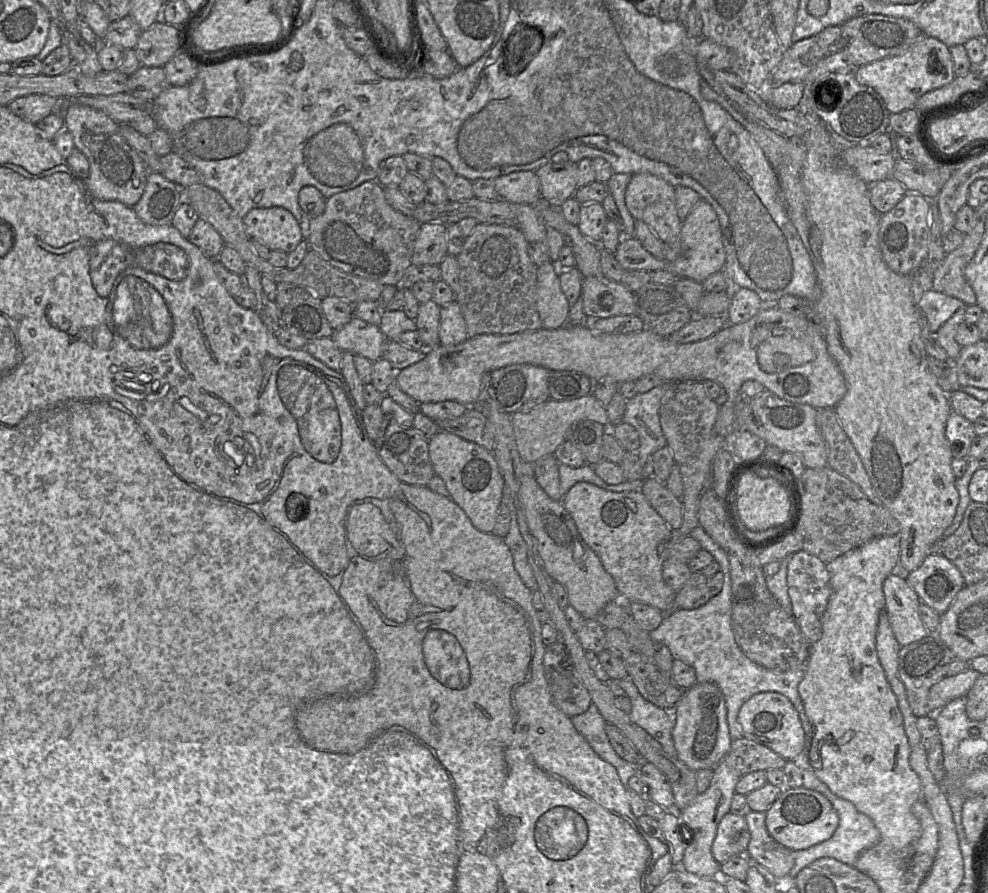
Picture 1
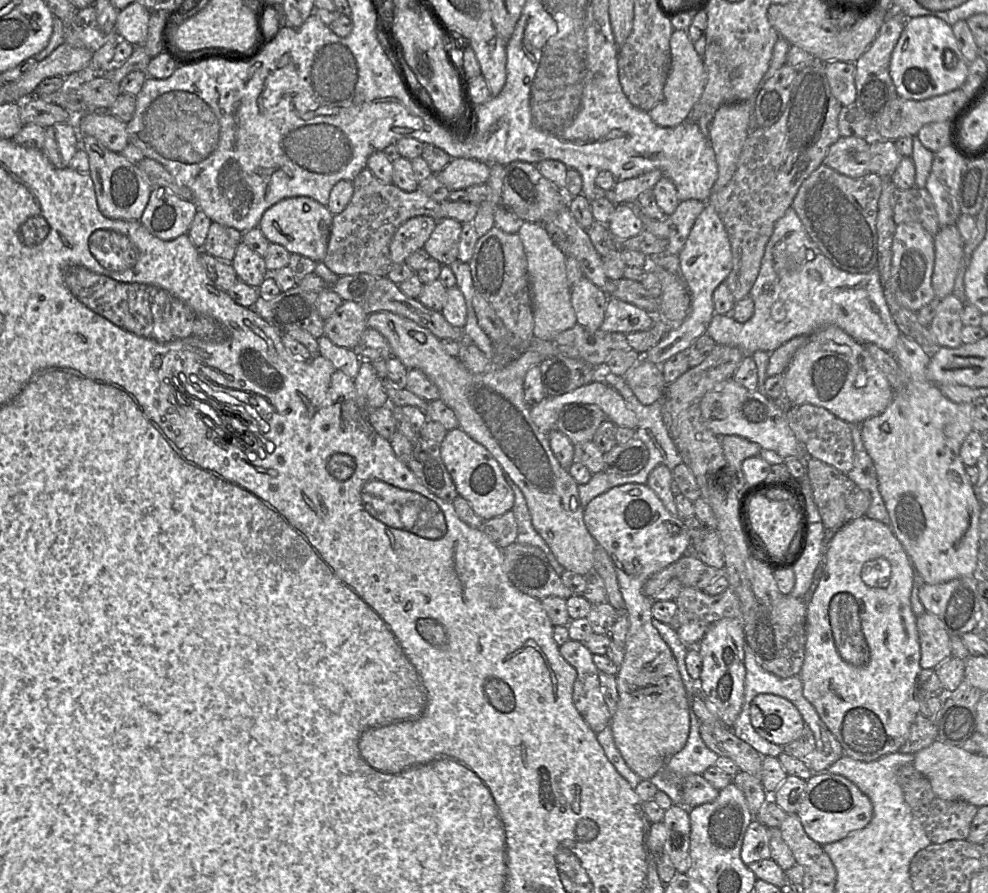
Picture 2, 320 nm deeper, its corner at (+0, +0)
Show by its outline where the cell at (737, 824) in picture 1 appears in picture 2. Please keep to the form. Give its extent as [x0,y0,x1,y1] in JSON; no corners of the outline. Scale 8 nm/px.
[740,819,771,865]

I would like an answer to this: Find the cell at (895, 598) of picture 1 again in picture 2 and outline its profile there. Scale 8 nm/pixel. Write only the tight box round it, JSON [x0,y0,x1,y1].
[916,612,952,671]

